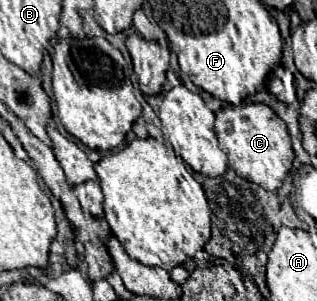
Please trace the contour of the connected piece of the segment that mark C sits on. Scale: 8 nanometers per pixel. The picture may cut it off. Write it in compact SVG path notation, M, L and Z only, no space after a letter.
M248 103L245 106L227 105L216 113L214 130L218 146L228 156L228 166L234 172L238 172L238 176L266 190L276 190L282 186L294 162L292 136L284 120L270 106L262 103Z

